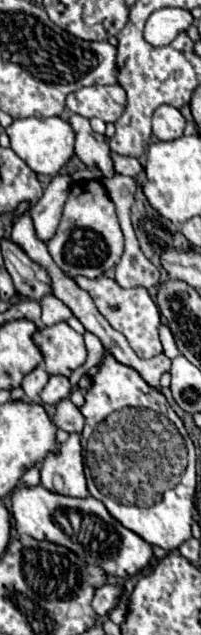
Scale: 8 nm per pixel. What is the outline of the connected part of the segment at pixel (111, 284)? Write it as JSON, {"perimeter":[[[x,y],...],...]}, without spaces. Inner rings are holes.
{"perimeter":[[[102,275],[96,279],[88,277],[74,277],[80,289],[84,289],[96,303],[98,311],[106,317],[106,321],[124,337],[128,339],[130,347],[138,353],[142,359],[152,359],[162,353],[162,345],[158,339],[158,325],[160,325],[160,311],[158,305],[152,301],[150,293],[146,287],[134,287],[134,289],[122,289],[112,277]]]}

